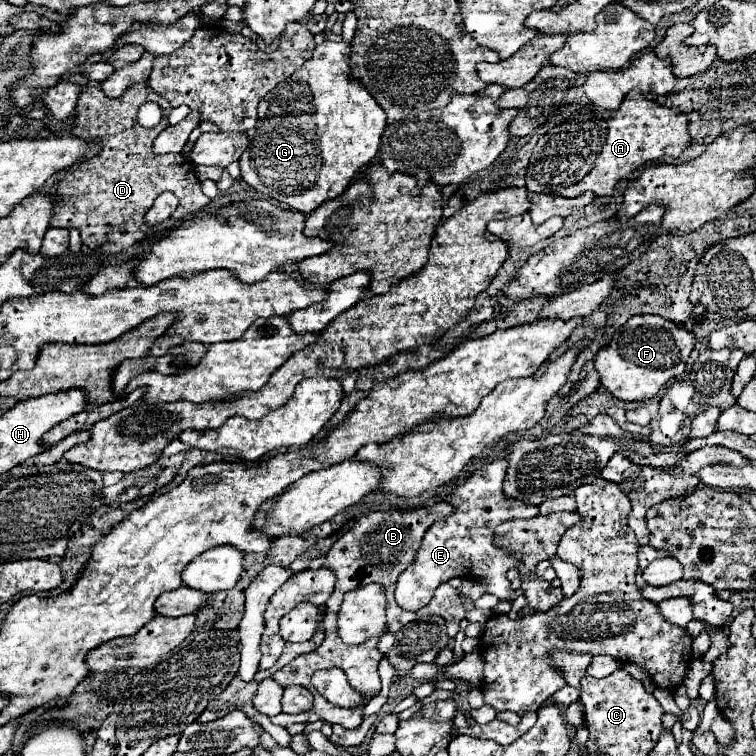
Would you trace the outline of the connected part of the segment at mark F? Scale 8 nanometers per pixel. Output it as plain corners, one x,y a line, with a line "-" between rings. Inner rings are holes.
636,315
632,319
628,319
620,329
616,329
612,341
602,347
596,355
596,371
600,373
600,381
602,385
616,397
622,401
644,401
650,399
658,393
658,389
662,389
670,379
680,377
686,371
686,361
692,353
696,345
696,339
692,335
692,331
684,329
682,325
668,321
660,315

